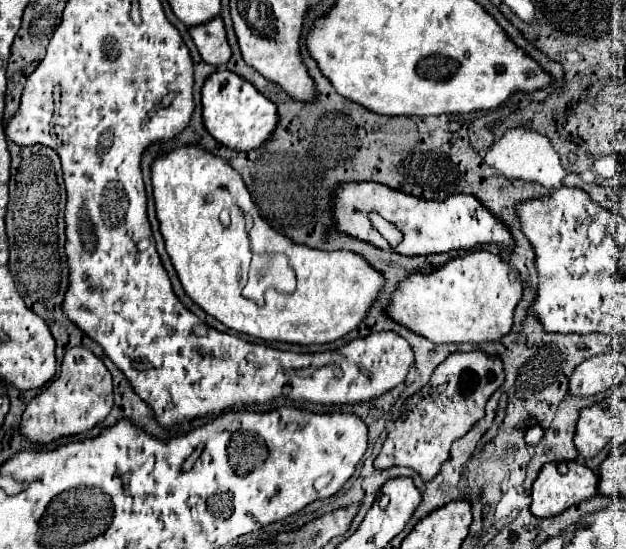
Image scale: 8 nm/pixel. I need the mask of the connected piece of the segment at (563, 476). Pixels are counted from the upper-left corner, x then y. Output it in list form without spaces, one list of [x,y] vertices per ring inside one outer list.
[[[577,461],[567,463],[547,463],[539,471],[539,477],[535,479],[535,485],[531,487],[531,513],[535,517],[553,517],[563,513],[565,509],[593,497],[597,493],[597,481],[599,477],[585,465]]]

